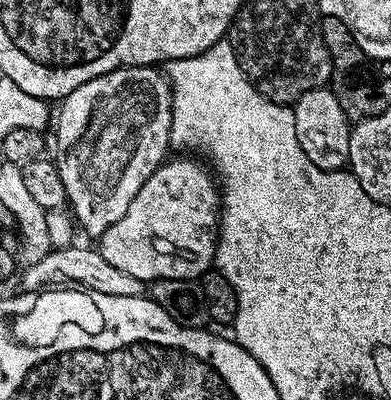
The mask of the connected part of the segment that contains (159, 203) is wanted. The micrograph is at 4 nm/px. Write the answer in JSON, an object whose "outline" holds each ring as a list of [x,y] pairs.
{"outline":[[[172,157],[156,168],[149,180],[141,184],[141,192],[133,196],[125,216],[97,240],[99,254],[113,268],[137,276],[144,284],[161,278],[198,279],[212,269],[215,260],[221,210],[216,179],[208,167],[207,171],[198,166],[194,157],[179,157],[183,158]]]}

